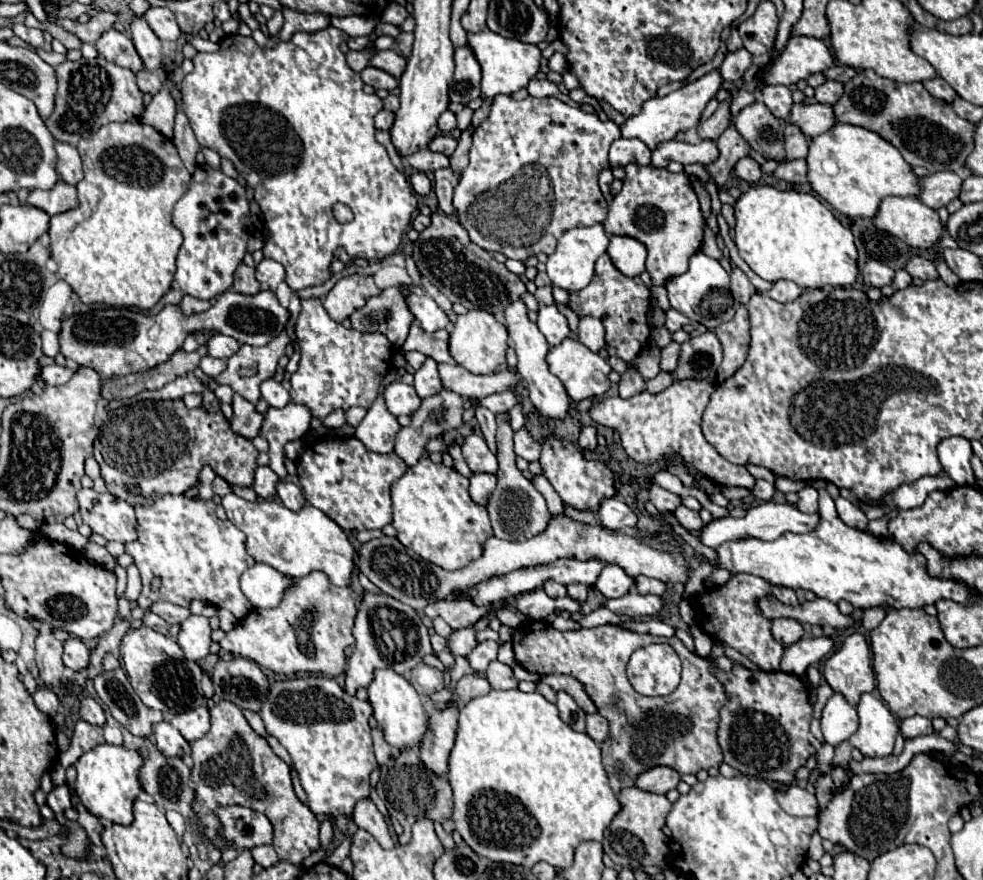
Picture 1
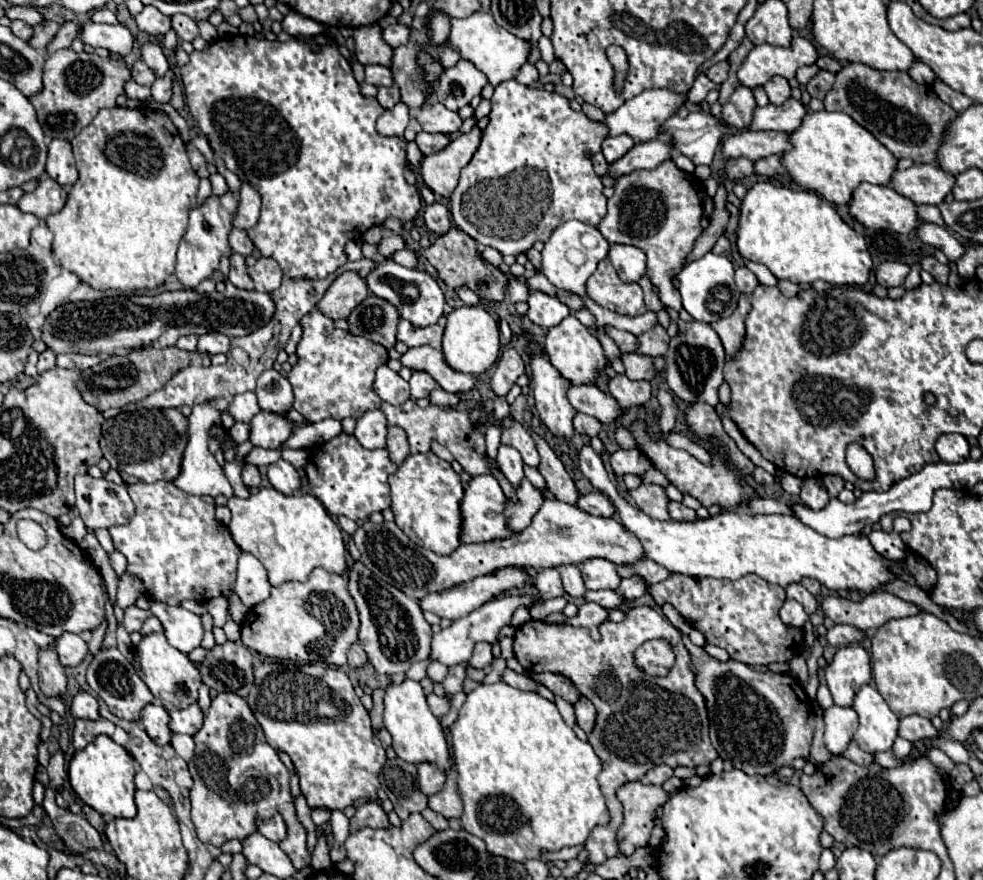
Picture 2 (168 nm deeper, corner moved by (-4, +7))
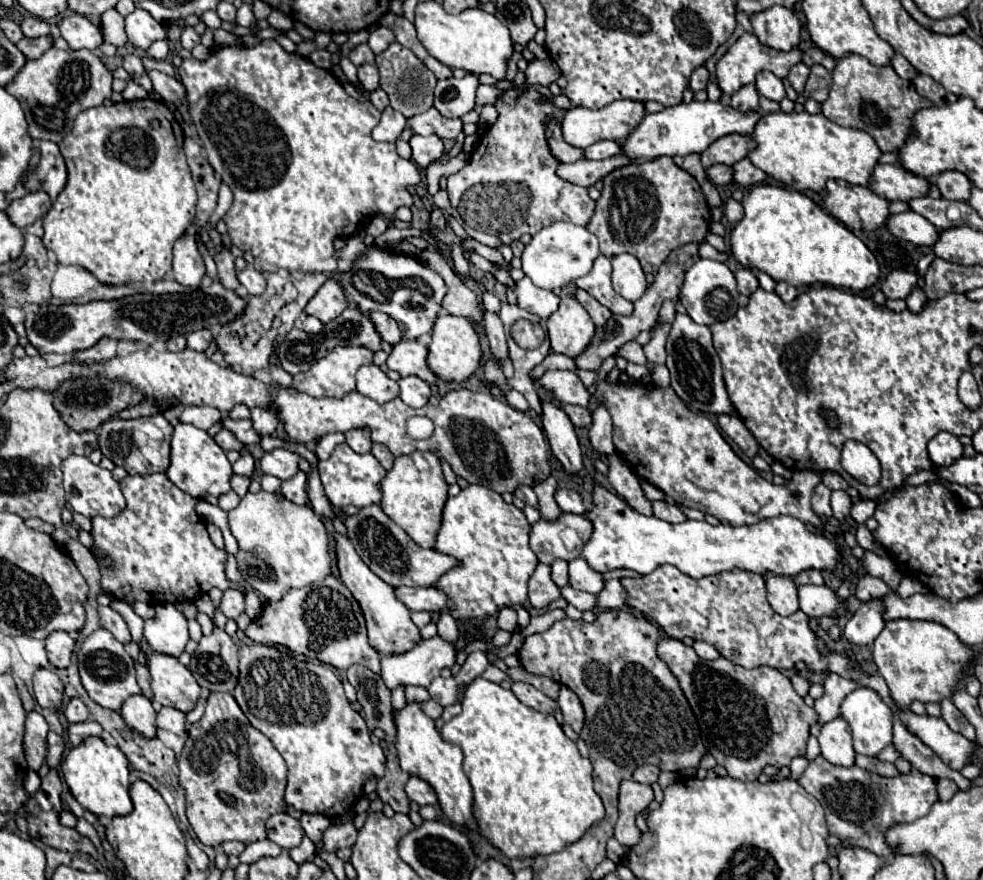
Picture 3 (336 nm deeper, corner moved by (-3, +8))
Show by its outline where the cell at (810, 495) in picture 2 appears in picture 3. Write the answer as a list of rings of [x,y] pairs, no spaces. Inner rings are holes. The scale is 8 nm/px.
[[[819,483],[819,485],[815,487],[811,505],[813,505],[813,511],[815,511],[821,519],[833,517],[833,511],[831,511],[831,505],[829,505],[829,497],[831,497],[831,489],[827,489],[823,483]]]

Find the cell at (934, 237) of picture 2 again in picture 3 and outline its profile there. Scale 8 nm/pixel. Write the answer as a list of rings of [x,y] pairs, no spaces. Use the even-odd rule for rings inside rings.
[[[913,211],[889,215],[885,227],[897,239],[911,241],[915,245],[929,245],[931,247],[937,241],[937,235],[939,235],[937,227],[933,227],[925,217],[921,217]]]

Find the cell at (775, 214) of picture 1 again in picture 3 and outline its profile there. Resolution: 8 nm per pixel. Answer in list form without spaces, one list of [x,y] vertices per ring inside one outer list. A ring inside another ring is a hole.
[[[757,185],[743,197],[743,219],[731,231],[731,253],[743,267],[755,267],[765,271],[775,281],[785,281],[793,287],[803,287],[811,283],[825,283],[841,289],[863,291],[877,283],[881,271],[875,255],[867,245],[855,237],[841,221],[825,213],[815,201],[799,191],[789,191],[775,185]]]

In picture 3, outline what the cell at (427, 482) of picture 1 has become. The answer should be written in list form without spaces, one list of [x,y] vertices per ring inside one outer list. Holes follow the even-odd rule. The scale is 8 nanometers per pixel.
[[[413,451],[409,455],[395,457],[395,465],[381,481],[381,509],[421,547],[431,549],[435,535],[441,527],[441,511],[447,501],[449,485],[443,479],[441,463],[433,453]]]

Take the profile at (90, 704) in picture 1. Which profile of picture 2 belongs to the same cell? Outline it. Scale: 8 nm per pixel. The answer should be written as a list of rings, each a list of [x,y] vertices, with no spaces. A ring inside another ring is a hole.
[[[78,692],[76,698],[72,700],[72,714],[76,718],[88,718],[88,720],[98,720],[100,712],[98,712],[98,700],[88,694],[88,692]]]

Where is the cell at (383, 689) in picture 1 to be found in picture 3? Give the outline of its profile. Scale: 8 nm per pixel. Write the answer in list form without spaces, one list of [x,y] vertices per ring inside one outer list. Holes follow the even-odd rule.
[[[407,703],[405,709],[397,711],[395,725],[397,725],[395,745],[397,745],[401,769],[407,771],[409,775],[415,775],[415,777],[427,781],[435,789],[439,807],[451,823],[465,825],[467,829],[477,831],[477,819],[473,813],[473,791],[461,769],[461,763],[463,763],[461,749],[443,741],[441,733],[435,729],[433,719],[421,711],[419,703]]]

